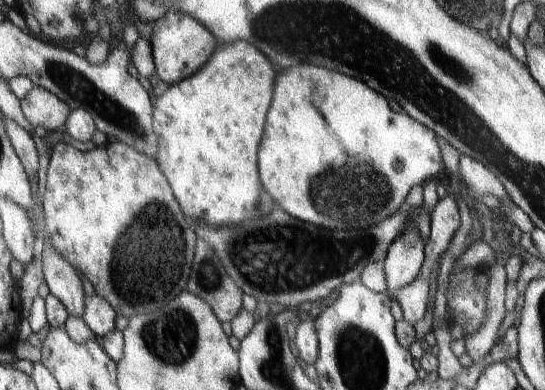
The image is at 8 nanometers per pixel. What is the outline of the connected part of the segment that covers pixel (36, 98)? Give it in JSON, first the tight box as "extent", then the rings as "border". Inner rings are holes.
{"extent":[20,86,71,131],"border":[[[32,86],[28,95],[20,100],[24,117],[33,127],[42,126],[49,131],[64,128],[71,109],[45,87]]]}

